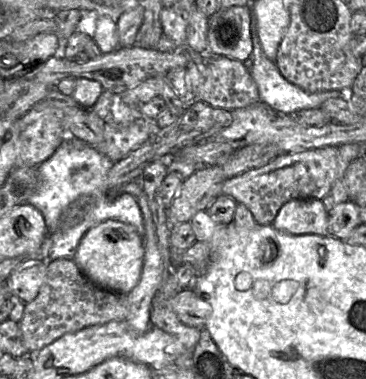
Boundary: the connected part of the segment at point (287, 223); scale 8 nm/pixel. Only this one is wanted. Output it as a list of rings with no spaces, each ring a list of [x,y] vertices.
[[[293,199],[281,207],[272,226],[294,235],[331,236],[328,234],[328,212],[322,199]]]

